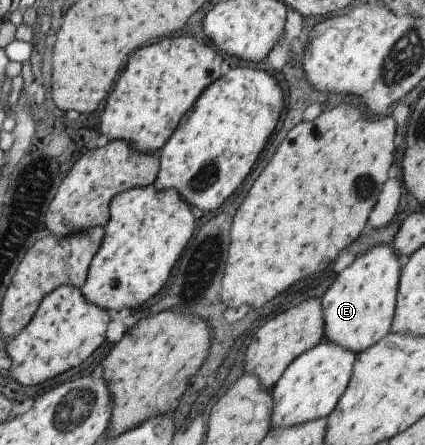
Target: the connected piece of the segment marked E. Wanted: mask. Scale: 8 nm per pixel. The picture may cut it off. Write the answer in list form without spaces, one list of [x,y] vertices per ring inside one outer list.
[[[385,241],[357,257],[337,274],[320,298],[323,318],[321,341],[359,354],[387,335],[394,316],[396,287],[402,263],[403,260],[394,252],[390,242]]]

